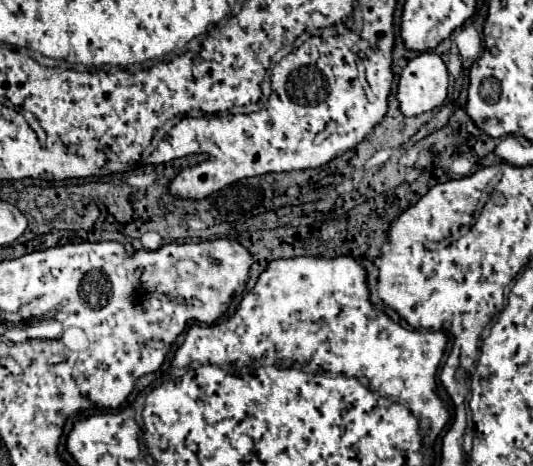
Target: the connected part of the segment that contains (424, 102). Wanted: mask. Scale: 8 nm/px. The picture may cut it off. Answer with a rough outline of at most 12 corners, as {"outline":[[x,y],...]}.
{"outline":[[419,53],[401,73],[397,101],[407,117],[447,99],[441,55]]}

